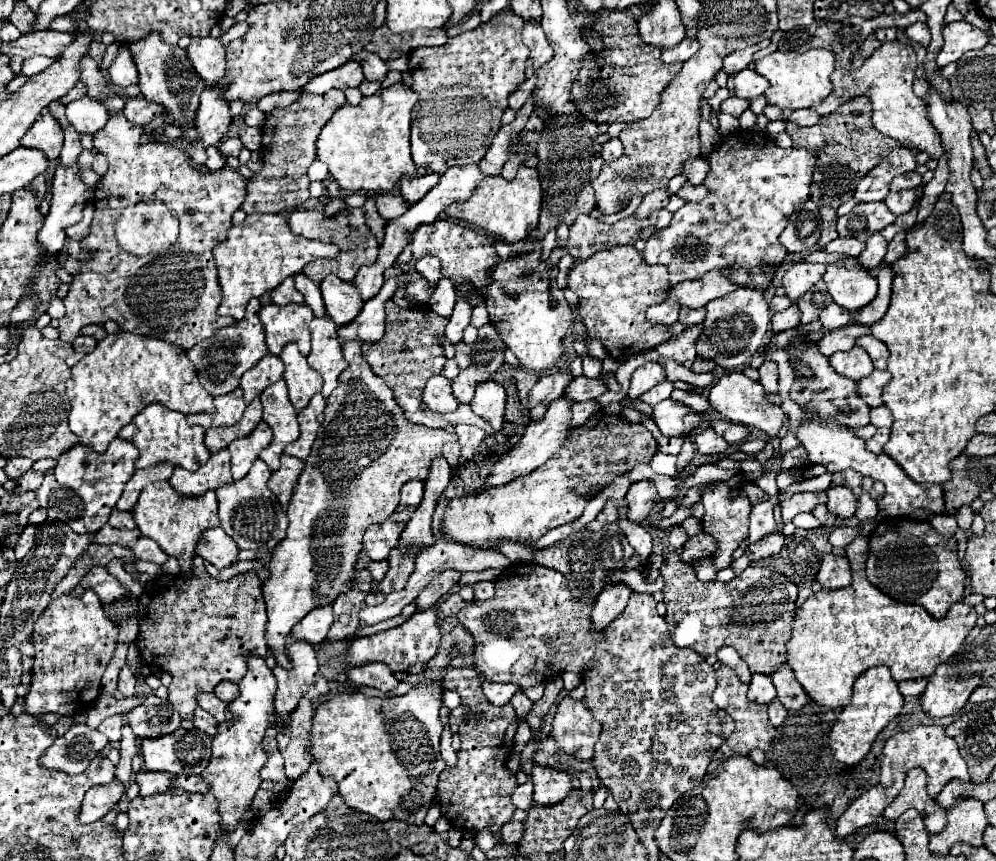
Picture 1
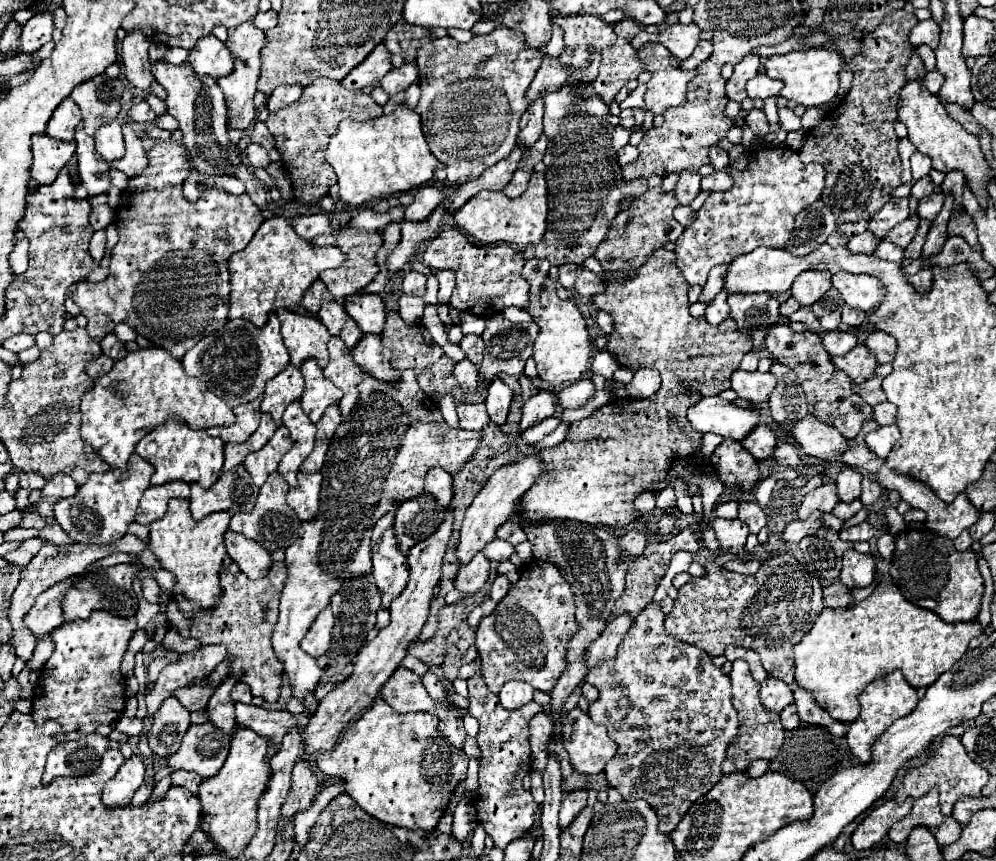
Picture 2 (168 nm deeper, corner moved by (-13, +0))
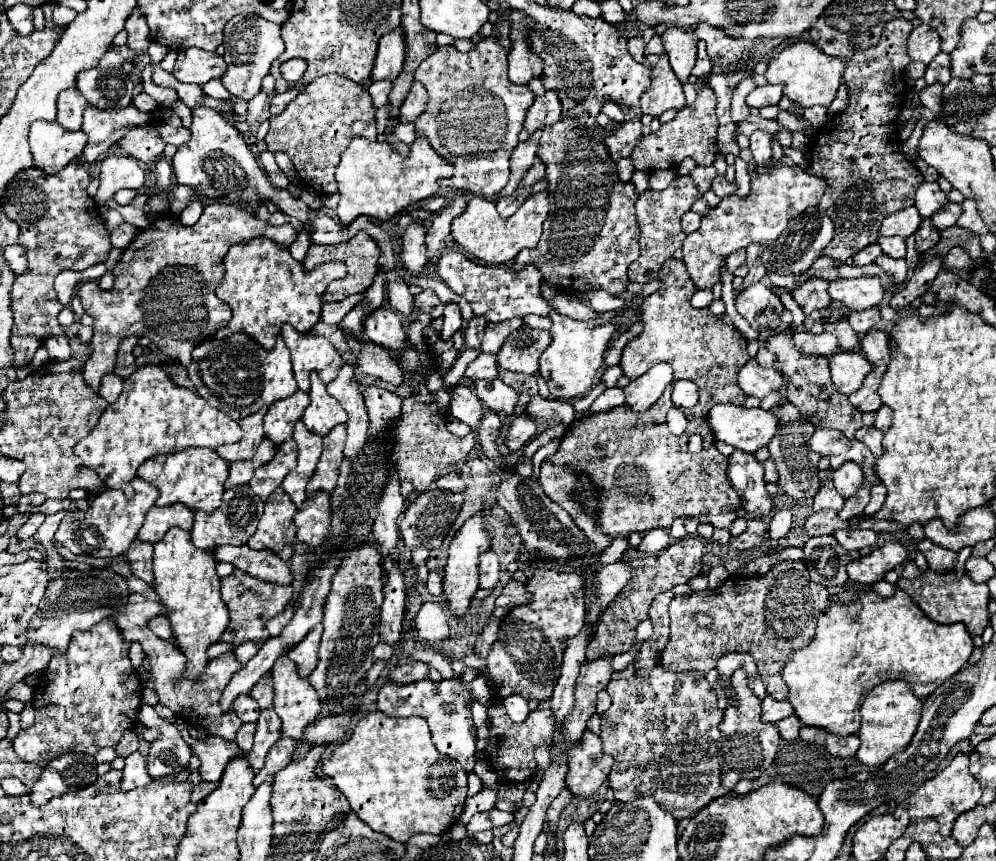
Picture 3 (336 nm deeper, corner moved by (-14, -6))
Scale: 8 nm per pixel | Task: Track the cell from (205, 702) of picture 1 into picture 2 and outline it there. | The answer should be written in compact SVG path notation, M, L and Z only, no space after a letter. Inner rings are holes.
M235 702L235 714L239 726L247 726L269 740L271 756L279 752L279 744L287 734L287 728L293 728L295 724L303 724L305 728L309 724L307 716L303 714L291 714L287 710L267 710L261 706L247 706L241 702Z

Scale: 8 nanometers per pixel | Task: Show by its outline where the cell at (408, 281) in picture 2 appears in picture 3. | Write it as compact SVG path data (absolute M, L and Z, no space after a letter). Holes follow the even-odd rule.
M424 290L422 294L418 294L416 300L414 300L414 304L416 304L416 308L420 308L424 314L428 314L432 320L440 318L442 312L444 312L444 304L440 302L440 298L438 298L432 290Z

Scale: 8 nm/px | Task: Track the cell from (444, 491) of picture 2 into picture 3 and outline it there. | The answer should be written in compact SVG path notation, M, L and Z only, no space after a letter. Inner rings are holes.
M450 472L450 474L442 476L442 478L438 478L436 486L440 490L452 490L452 492L462 492L464 490L464 482L462 482L458 472Z

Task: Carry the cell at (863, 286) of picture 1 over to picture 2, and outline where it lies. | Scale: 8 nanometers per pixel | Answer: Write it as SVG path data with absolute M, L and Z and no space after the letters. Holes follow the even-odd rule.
M833 274L833 286L841 292L847 306L859 308L863 312L877 308L887 296L887 290L879 284L879 280L867 274Z

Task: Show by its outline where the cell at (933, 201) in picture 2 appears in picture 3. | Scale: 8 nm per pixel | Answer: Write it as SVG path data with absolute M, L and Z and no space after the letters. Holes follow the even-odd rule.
M948 202L948 206L944 210L938 210L934 216L932 216L932 222L938 230L946 230L950 226L956 224L956 220L960 218L962 214L962 206L960 204L954 204L954 202Z

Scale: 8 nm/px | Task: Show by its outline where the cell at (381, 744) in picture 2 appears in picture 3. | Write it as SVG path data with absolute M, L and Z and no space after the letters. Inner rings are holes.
M370 712L358 720L350 738L322 758L322 770L334 780L336 788L348 798L354 814L372 830L388 834L396 842L406 842L414 834L426 832L440 836L458 822L466 800L466 774L456 760L440 754L432 744L424 718L396 718Z

